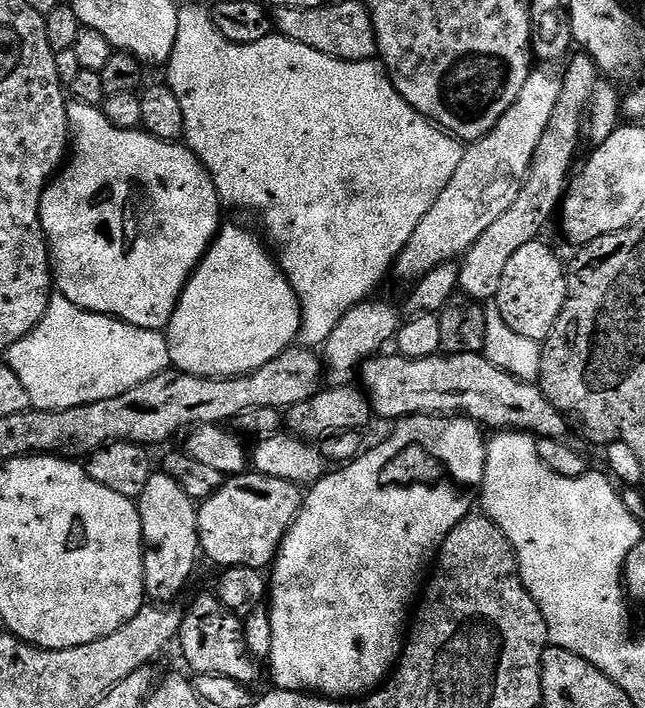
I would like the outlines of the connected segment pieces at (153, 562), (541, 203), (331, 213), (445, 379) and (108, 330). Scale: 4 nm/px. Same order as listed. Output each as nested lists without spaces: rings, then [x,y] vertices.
[[[160,470],[146,482],[138,507],[144,539],[144,595],[157,605],[168,606],[183,594],[196,572],[196,559],[202,556],[196,517],[198,504],[174,478]]]
[[[576,55],[567,61],[568,69],[562,72],[558,106],[554,106],[554,114],[546,126],[546,134],[542,134],[542,142],[538,142],[538,150],[534,150],[532,165],[522,190],[518,190],[518,198],[514,198],[510,210],[498,217],[486,229],[486,234],[478,238],[478,242],[468,247],[468,251],[459,261],[458,288],[467,299],[477,302],[495,301],[498,282],[502,282],[502,274],[510,263],[510,257],[520,247],[526,246],[526,242],[541,239],[540,231],[547,226],[548,219],[555,212],[557,215],[570,173],[573,171],[572,163],[576,160],[576,151],[580,148],[580,131],[584,128],[584,119],[588,119],[588,136],[593,145],[606,142],[606,138],[610,138],[610,134],[621,123],[621,97],[616,97],[615,90],[611,88],[613,85],[605,79],[600,67],[589,56]]]
[[[196,4],[180,8],[178,38],[174,42],[166,71],[166,83],[174,90],[174,94],[178,94],[178,103],[182,106],[186,146],[210,174],[225,205],[249,208],[260,219],[265,232],[263,235],[279,263],[280,271],[288,277],[300,303],[299,343],[305,348],[319,349],[326,338],[330,338],[334,326],[342,322],[342,318],[354,305],[369,299],[373,295],[372,288],[378,287],[380,279],[390,272],[406,242],[410,242],[410,234],[414,234],[418,222],[422,222],[430,206],[438,202],[438,194],[446,190],[446,182],[454,178],[454,170],[458,170],[462,163],[465,145],[455,136],[449,136],[443,128],[437,128],[421,112],[414,110],[414,106],[410,106],[410,102],[398,94],[387,71],[376,60],[346,62],[330,58],[326,54],[318,54],[318,50],[310,50],[310,46],[302,46],[302,42],[294,42],[279,34],[267,36],[262,42],[253,44],[232,44],[222,38],[214,26],[209,9],[199,8]]]
[[[377,354],[365,359],[358,369],[358,380],[372,405],[373,413],[389,422],[403,420],[405,416],[467,416],[469,420],[488,430],[523,430],[537,438],[564,440],[570,421],[546,398],[539,383],[519,380],[506,370],[494,366],[488,357],[474,354],[437,354],[430,358],[411,360],[399,354]]]
[[[53,294],[48,297],[48,309],[38,326],[29,336],[10,346],[6,362],[22,378],[32,408],[41,412],[70,410],[74,406],[118,398],[118,394],[126,394],[126,390],[134,390],[134,386],[165,371],[172,359],[164,332],[130,326],[114,316],[87,312],[74,306],[70,298]]]

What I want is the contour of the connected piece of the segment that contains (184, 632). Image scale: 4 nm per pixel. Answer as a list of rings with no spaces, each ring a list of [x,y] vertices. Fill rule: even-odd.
[[[196,596],[192,605],[184,612],[178,648],[180,644],[180,652],[196,676],[218,674],[222,678],[234,678],[234,682],[252,686],[260,676],[261,665],[248,651],[245,627],[245,621],[241,617],[235,616],[230,610],[226,610],[226,606],[222,606],[219,596]]]

